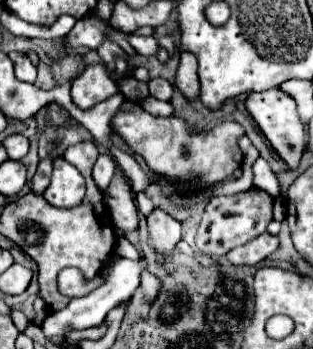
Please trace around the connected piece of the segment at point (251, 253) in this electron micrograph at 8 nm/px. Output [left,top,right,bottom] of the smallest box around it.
[228,233,278,265]

